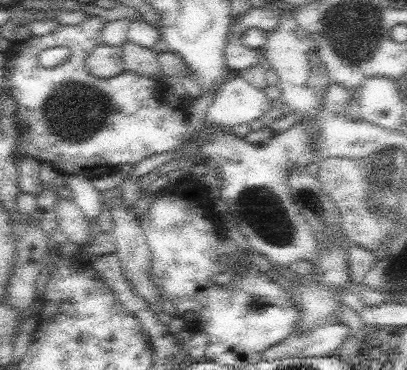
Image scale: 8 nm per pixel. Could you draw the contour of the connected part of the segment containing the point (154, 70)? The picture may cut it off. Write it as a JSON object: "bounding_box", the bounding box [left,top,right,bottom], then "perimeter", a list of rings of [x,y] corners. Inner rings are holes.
{"bounding_box":[120,41,162,77],"perimeter":[[[126,41],[120,47],[122,47],[124,71],[134,71],[134,73],[146,75],[146,77],[158,77],[162,73],[160,63],[156,59],[156,49],[140,47],[132,41]]]}

